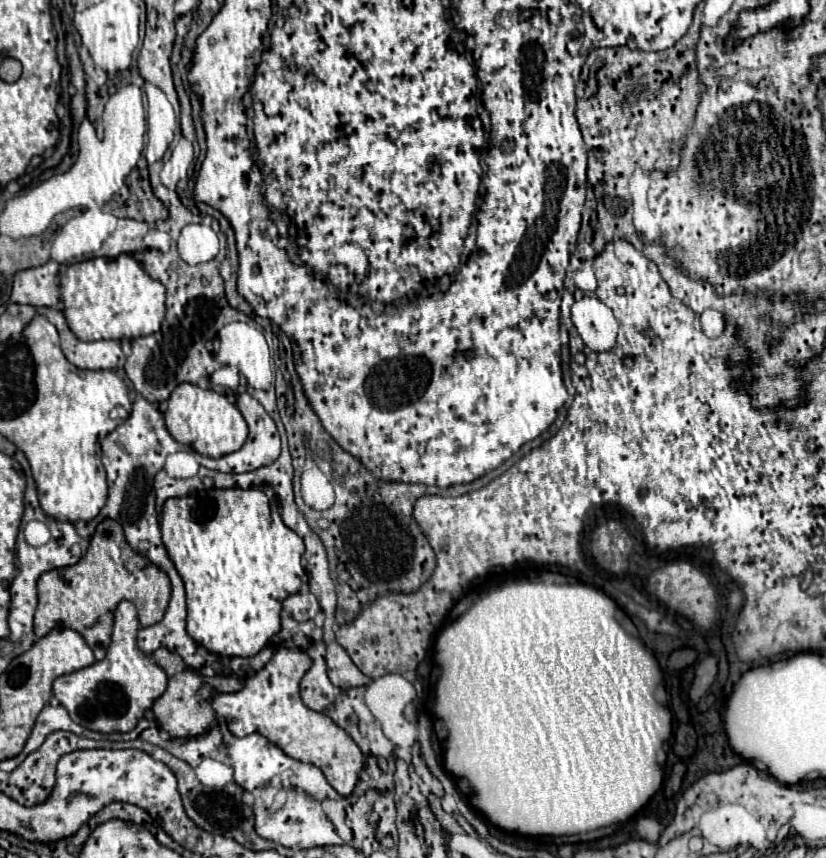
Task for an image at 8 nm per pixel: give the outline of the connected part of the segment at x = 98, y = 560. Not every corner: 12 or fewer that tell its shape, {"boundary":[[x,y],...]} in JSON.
{"boundary":[[104,519],[40,575],[34,633],[74,629],[100,661],[118,603],[164,617],[168,575]]}

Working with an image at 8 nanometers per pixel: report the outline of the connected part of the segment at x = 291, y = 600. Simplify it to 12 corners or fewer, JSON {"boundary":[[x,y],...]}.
{"boundary":[[290,595],[282,605],[298,621],[320,611],[314,595]]}

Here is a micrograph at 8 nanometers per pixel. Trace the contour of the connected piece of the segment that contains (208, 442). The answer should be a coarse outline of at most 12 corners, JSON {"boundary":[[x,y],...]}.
{"boundary":[[180,383],[170,435],[214,459],[246,443],[246,421],[212,389]]}

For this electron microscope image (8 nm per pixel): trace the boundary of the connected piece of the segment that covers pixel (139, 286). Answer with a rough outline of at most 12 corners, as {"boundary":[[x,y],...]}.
{"boundary":[[132,255],[60,275],[80,341],[160,331],[166,289]]}

